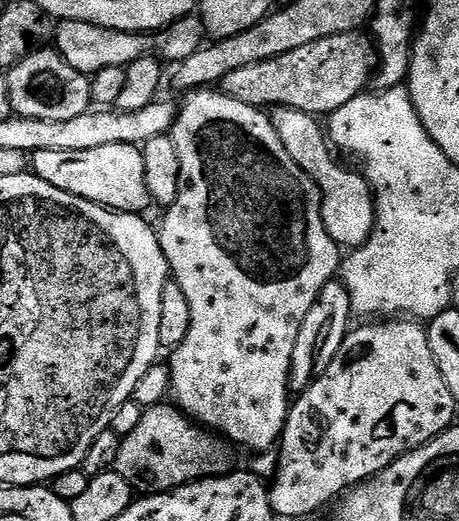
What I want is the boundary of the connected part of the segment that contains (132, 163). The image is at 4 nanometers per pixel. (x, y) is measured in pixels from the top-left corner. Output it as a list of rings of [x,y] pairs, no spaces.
[[[102,144],[102,148],[78,152],[38,150],[34,158],[35,173],[45,182],[79,198],[96,202],[99,206],[107,206],[113,212],[136,212],[132,210],[140,210],[150,202],[148,185],[144,179],[144,155],[140,146]]]

